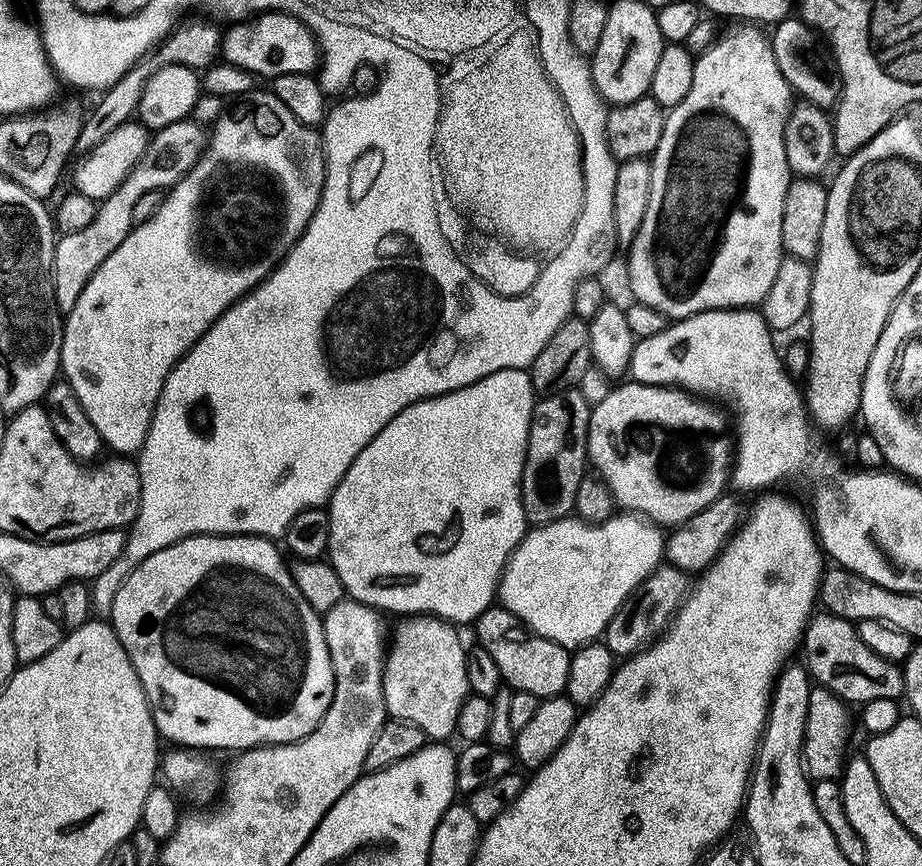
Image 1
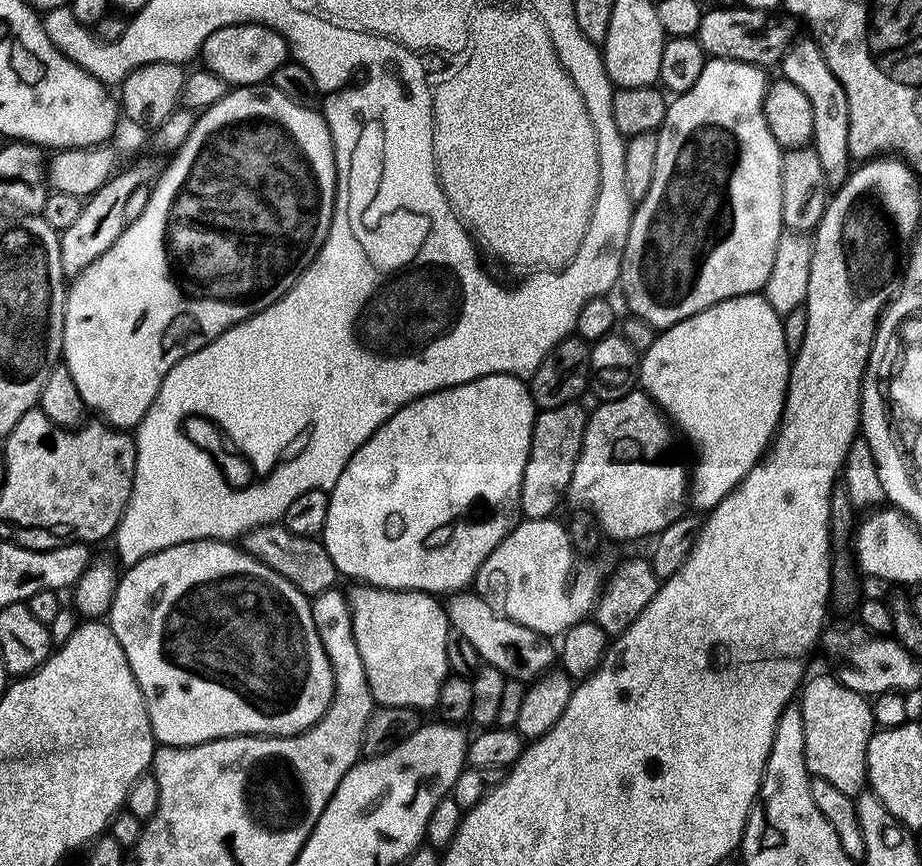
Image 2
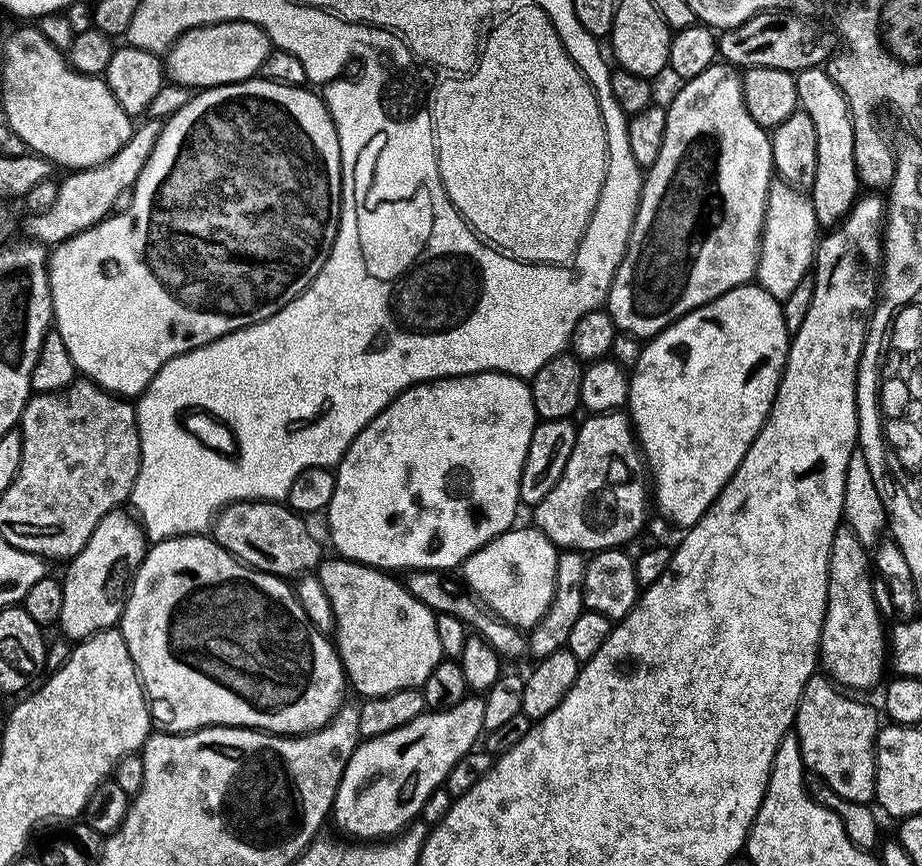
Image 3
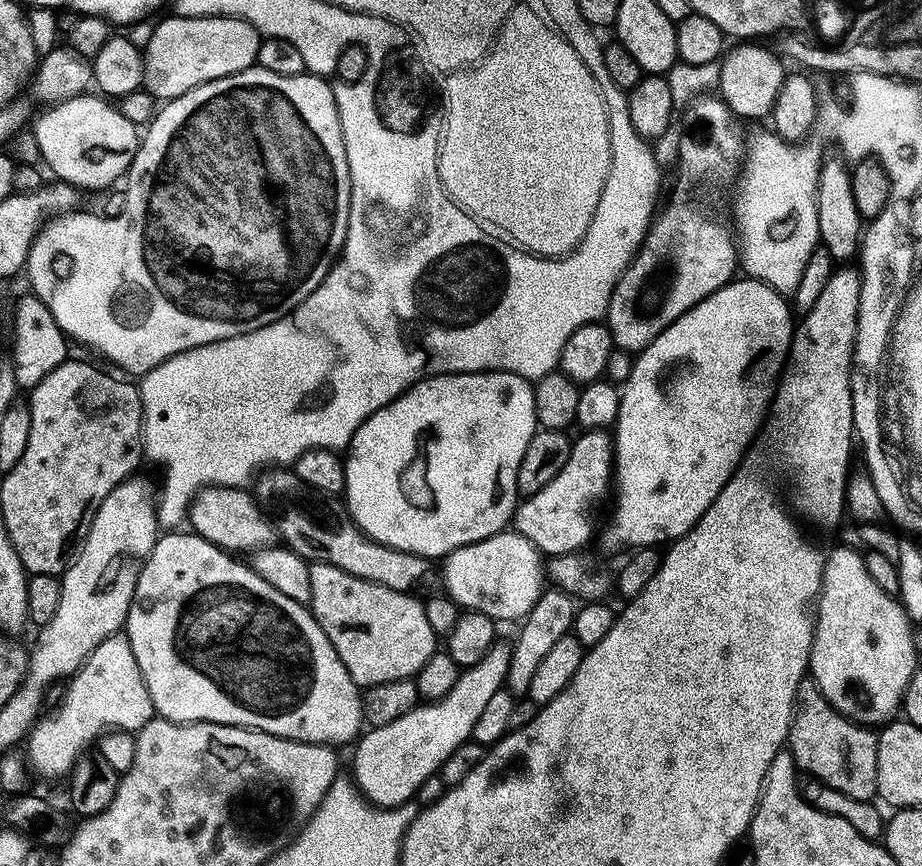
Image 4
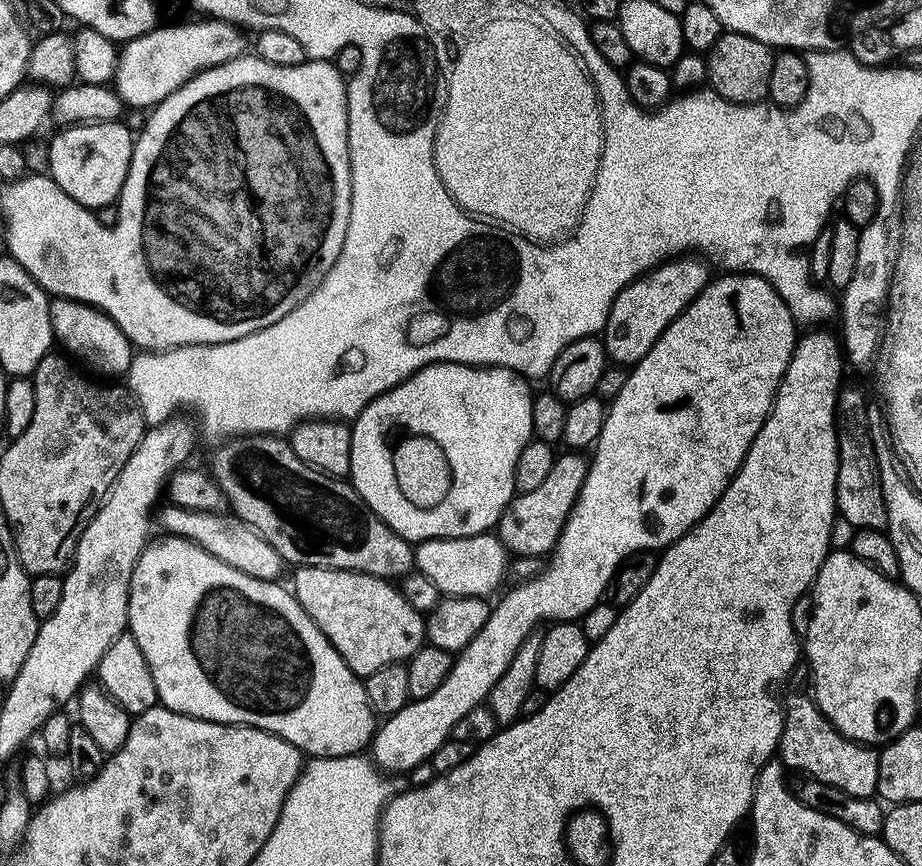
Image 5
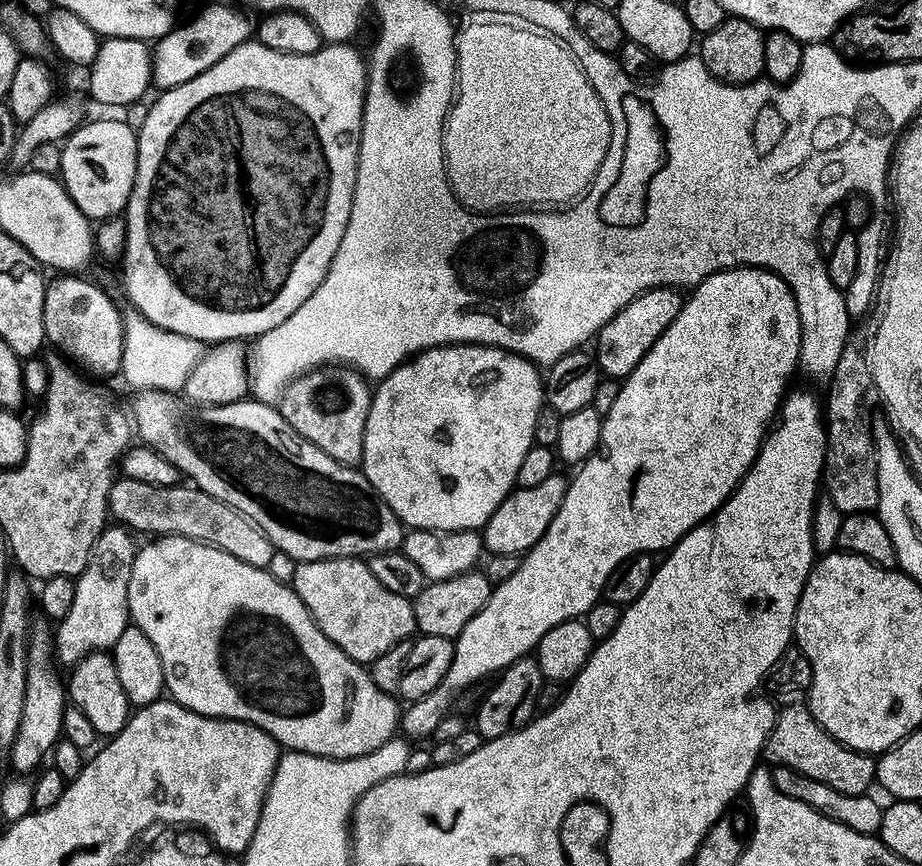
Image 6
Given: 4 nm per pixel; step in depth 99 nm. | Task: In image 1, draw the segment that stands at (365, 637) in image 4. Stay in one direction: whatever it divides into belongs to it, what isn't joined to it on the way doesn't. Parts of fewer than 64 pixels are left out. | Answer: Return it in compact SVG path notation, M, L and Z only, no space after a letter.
M406 616L399 621L396 633L391 633L390 647L384 658L384 711L393 720L414 722L423 730L425 737L436 742L444 742L456 730L458 710L462 702L470 694L466 682L466 644L460 641L460 636L449 621L438 616Z

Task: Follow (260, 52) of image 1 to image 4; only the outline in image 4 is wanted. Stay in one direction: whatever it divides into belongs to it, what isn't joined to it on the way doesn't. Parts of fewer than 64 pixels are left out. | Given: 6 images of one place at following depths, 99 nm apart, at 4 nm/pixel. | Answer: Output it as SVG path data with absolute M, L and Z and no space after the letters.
M169 14L154 24L148 43L143 45L143 91L156 102L167 102L211 80L233 76L255 65L261 39L253 24L237 16Z

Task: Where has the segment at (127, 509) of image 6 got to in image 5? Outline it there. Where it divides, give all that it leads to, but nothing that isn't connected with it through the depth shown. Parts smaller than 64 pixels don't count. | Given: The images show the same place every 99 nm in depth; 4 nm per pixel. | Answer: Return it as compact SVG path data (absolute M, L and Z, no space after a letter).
M169 503L167 507L160 512L160 524L165 528L165 533L183 536L193 544L199 544L211 556L216 556L259 580L276 580L279 577L282 561L274 546L270 546L256 529L244 523L239 516L219 516L219 511L216 510L193 510L184 508L181 504Z

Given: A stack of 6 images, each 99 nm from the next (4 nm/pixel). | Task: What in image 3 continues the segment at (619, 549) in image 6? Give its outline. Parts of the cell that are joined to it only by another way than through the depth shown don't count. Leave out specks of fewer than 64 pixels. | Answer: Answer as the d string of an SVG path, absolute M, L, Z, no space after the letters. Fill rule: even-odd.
M759 283L740 284L734 290L706 302L702 307L695 308L693 312L686 313L667 328L663 328L658 335L651 337L645 343L648 345L641 350L640 357L636 360L636 369L631 369L626 411L631 419L640 451L644 453L646 467L650 473L650 484L654 489L654 504L655 507L657 504L661 514L670 523L677 524L680 530L691 528L704 517L708 507L716 501L716 497L728 485L728 480L738 470L742 458L746 458L746 450L750 450L754 438L762 430L764 423L768 421L768 415L784 373L784 363L788 360L790 343L790 335L786 328L781 305L781 301L773 298L767 290L760 287ZM469 694L458 706L450 706L450 710L433 712L425 710L418 718L398 726L398 730L390 730L381 736L369 736L357 744L350 762L340 779L336 791L336 800L332 804L331 819L348 836L356 836L360 842L380 842L385 838L395 837L404 831L421 815L423 804L436 788L447 781L450 770L467 752L477 747L484 732L482 714L484 701L479 695Z

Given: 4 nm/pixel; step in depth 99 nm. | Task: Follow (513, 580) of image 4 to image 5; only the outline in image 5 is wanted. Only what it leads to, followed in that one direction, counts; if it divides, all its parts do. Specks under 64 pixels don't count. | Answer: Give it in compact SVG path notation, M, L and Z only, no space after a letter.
M492 534L422 540L414 548L415 571L433 580L439 591L448 596L485 598L484 596L490 595L503 580L506 580L509 563L509 553Z

